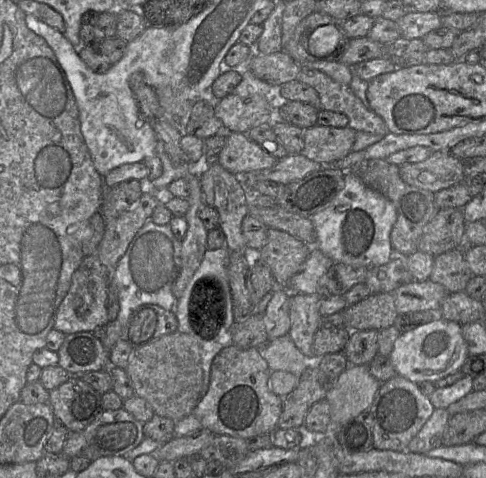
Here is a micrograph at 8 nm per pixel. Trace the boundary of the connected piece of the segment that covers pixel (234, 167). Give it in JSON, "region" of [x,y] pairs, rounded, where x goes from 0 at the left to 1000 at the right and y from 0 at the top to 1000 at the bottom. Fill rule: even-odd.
{"region":[[[465,278],[465,303],[444,339],[467,358],[494,368],[549,354],[568,343],[570,333],[516,293],[508,278]]]}

